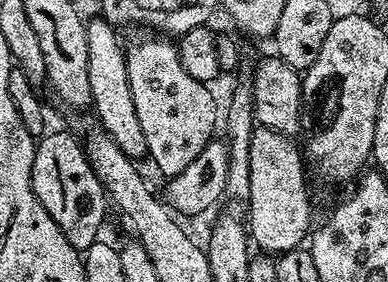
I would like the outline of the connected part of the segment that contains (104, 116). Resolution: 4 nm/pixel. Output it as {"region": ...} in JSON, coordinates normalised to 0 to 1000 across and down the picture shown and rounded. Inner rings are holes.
{"region":[[[265,64],[229,71],[219,89],[224,121],[224,280],[235,287],[237,408],[286,475],[286,504],[307,518],[317,546],[340,560],[381,557],[379,486],[358,447],[358,404],[348,404],[348,348],[338,348],[338,291],[327,277],[325,174],[312,170],[304,103]]]}

